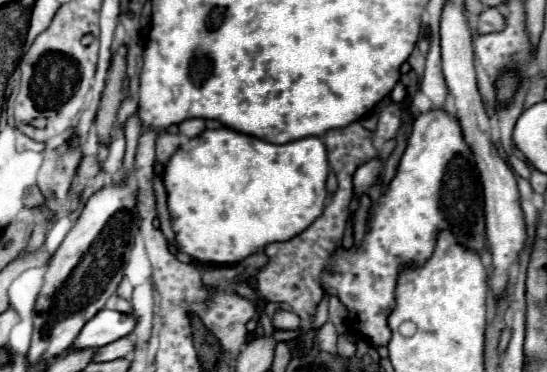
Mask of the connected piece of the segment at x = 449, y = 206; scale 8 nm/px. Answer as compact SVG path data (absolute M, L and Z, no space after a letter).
M430 109L428 113L418 115L418 117L416 117L416 121L414 121L412 135L410 135L410 139L408 139L408 147L406 147L406 151L404 151L404 155L402 155L402 159L400 159L400 165L398 165L396 177L392 179L392 183L390 183L388 191L380 197L380 201L378 201L378 205L376 205L374 219L372 219L372 223L370 223L368 235L364 237L364 241L362 241L362 245L360 245L358 249L348 249L348 251L338 249L338 251L332 255L332 259L330 259L330 261L332 261L332 269L334 269L336 273L328 273L328 271L324 271L324 275L322 275L322 287L324 287L324 289L328 289L332 295L338 295L338 297L340 297L340 301L348 307L348 320L346 323L349 331L353 331L356 335L361 336L364 339L368 339L374 347L386 345L386 343L390 341L390 329L388 329L386 317L388 317L388 313L390 313L390 309L392 309L392 305L394 305L394 287L396 287L396 277L398 277L400 269L404 267L404 265L400 265L400 263L420 263L420 265L422 265L422 263L432 255L434 245L436 245L436 237L438 237L438 233L440 233L444 227L446 227L446 229L452 229L452 231L460 237L460 243L462 243L464 247L468 247L468 249L472 249L472 251L480 251L480 249L486 245L486 233L484 233L484 211L482 211L482 205L484 205L484 199L482 199L480 175L478 175L476 163L474 163L472 149L470 149L470 147L468 147L468 143L464 141L464 133L462 133L462 127L460 127L458 119L456 119L454 115L448 115L444 109Z

